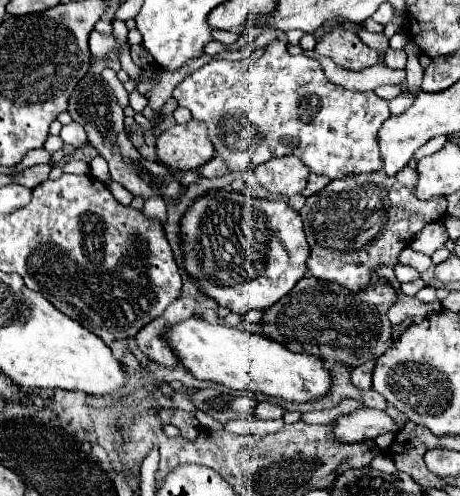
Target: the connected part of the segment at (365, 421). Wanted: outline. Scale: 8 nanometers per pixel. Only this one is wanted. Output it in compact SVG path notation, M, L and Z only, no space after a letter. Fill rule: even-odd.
M360 409L348 417L336 419L334 439L340 443L354 443L376 439L382 433L396 433L398 423L386 413L378 409Z

